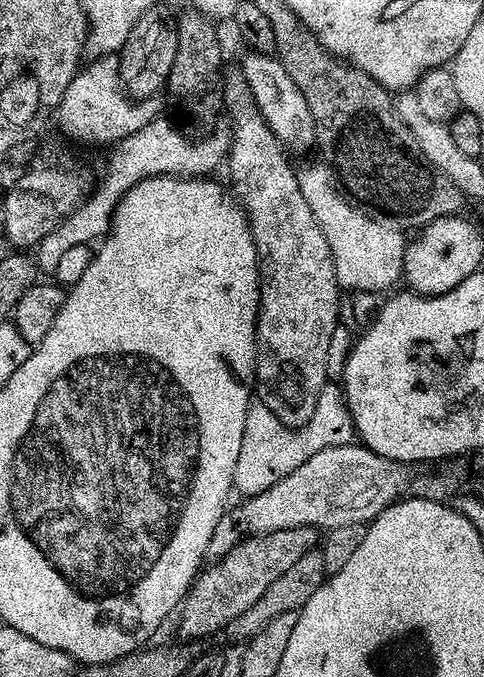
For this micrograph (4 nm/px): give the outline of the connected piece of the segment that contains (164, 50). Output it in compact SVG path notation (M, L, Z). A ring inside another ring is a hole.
M156 2L150 10L146 10L146 14L142 14L142 18L138 18L138 22L134 22L134 30L130 30L130 38L126 38L124 47L118 53L120 82L129 97L152 96L167 85L178 47L176 20L176 13L171 12L163 2Z

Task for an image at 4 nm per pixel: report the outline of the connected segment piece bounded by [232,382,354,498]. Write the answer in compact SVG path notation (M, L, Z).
M332 382L325 383L324 391L318 398L318 406L306 422L304 428L287 428L280 419L259 402L253 403L246 414L246 426L242 430L242 450L238 450L240 464L234 466L232 487L241 497L257 496L277 480L286 478L298 466L323 448L336 444L347 444L353 439L354 429L348 415L348 405L344 403L344 394Z

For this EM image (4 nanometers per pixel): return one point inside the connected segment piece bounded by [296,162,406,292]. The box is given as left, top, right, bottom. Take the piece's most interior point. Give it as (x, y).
(368, 256)

